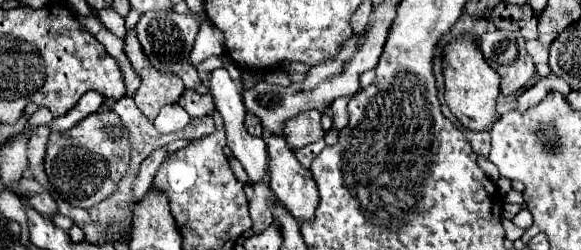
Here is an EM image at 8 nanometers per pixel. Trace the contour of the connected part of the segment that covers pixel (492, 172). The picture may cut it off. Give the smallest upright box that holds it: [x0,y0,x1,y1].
[478,156,500,182]

